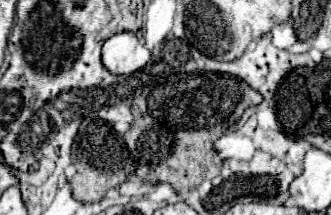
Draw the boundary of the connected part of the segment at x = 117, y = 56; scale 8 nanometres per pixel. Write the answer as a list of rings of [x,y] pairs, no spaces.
[[[120,32],[102,46],[102,62],[112,74],[134,74],[150,60],[150,50],[134,32]]]

